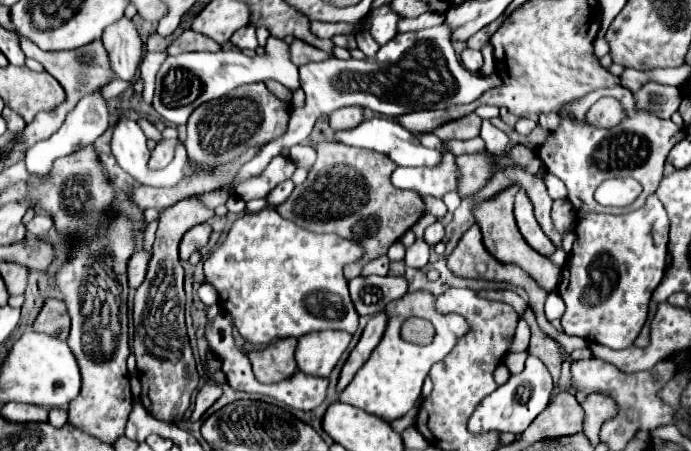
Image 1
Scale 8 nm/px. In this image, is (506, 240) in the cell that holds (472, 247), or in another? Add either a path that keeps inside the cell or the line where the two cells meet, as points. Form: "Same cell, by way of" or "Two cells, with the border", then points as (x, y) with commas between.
Two cells, with the border (476, 224), (480, 226), (484, 247), (494, 259), (497, 259), (500, 263), (517, 265), (532, 277), (538, 284), (538, 287), (541, 287), (549, 294)

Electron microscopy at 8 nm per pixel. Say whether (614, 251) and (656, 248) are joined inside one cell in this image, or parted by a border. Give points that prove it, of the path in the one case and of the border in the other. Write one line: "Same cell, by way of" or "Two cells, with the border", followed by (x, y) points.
Same cell, by way of (643, 261)

